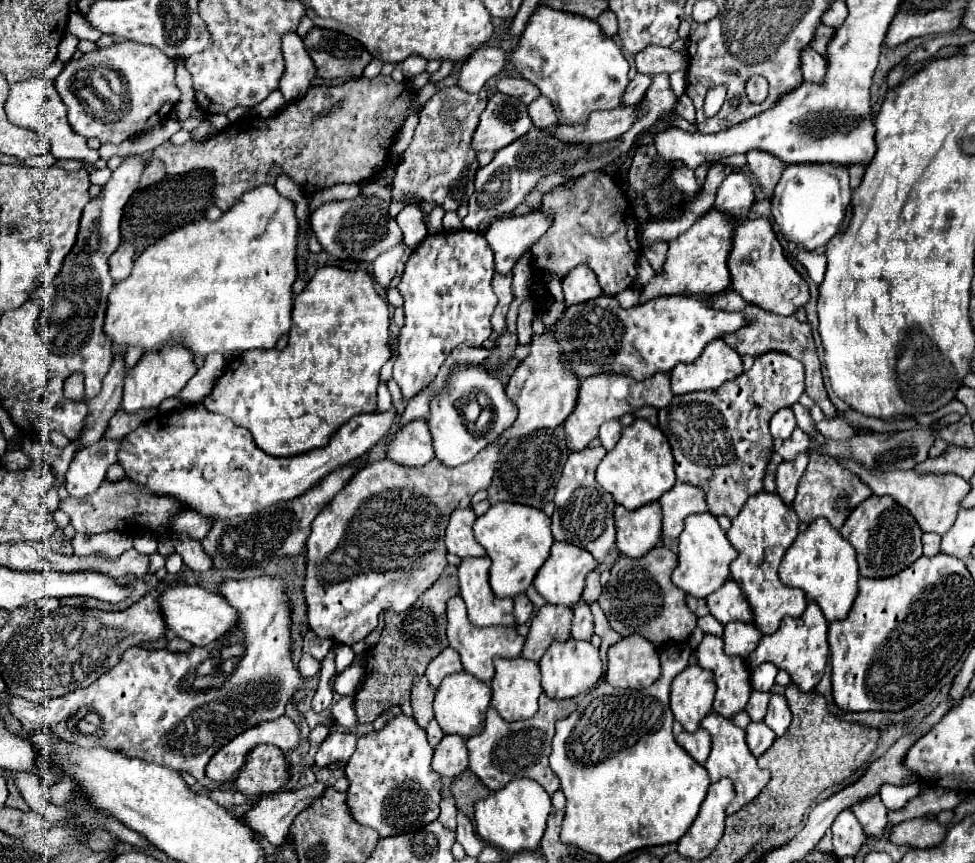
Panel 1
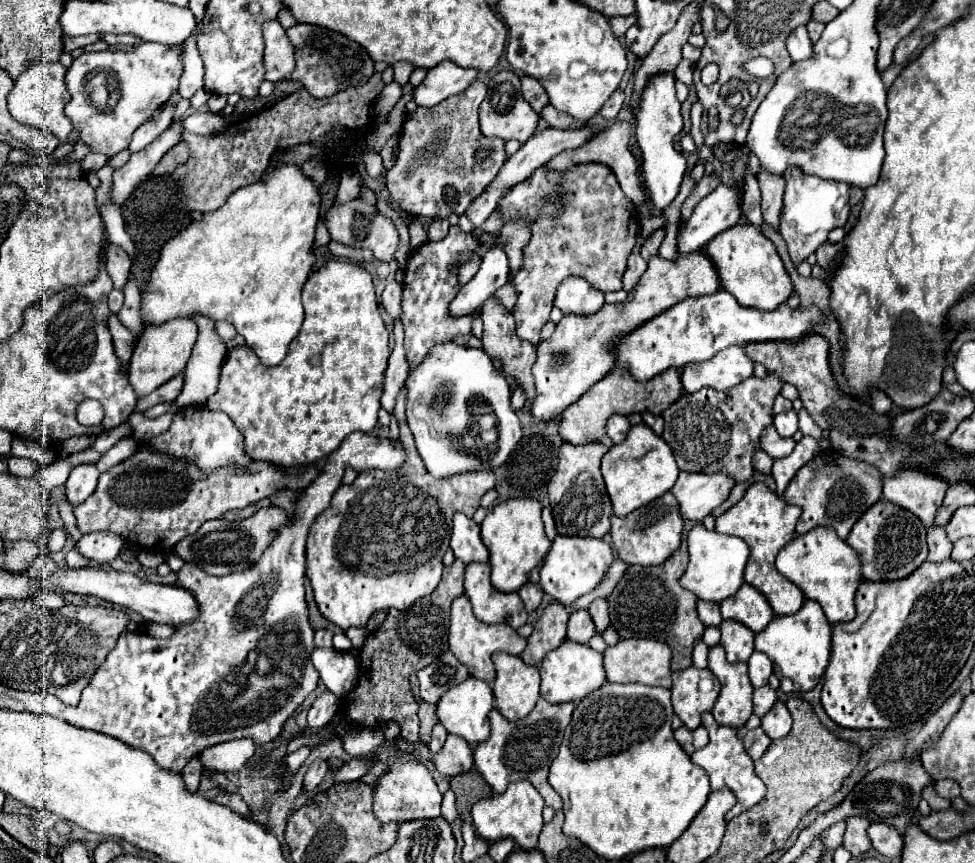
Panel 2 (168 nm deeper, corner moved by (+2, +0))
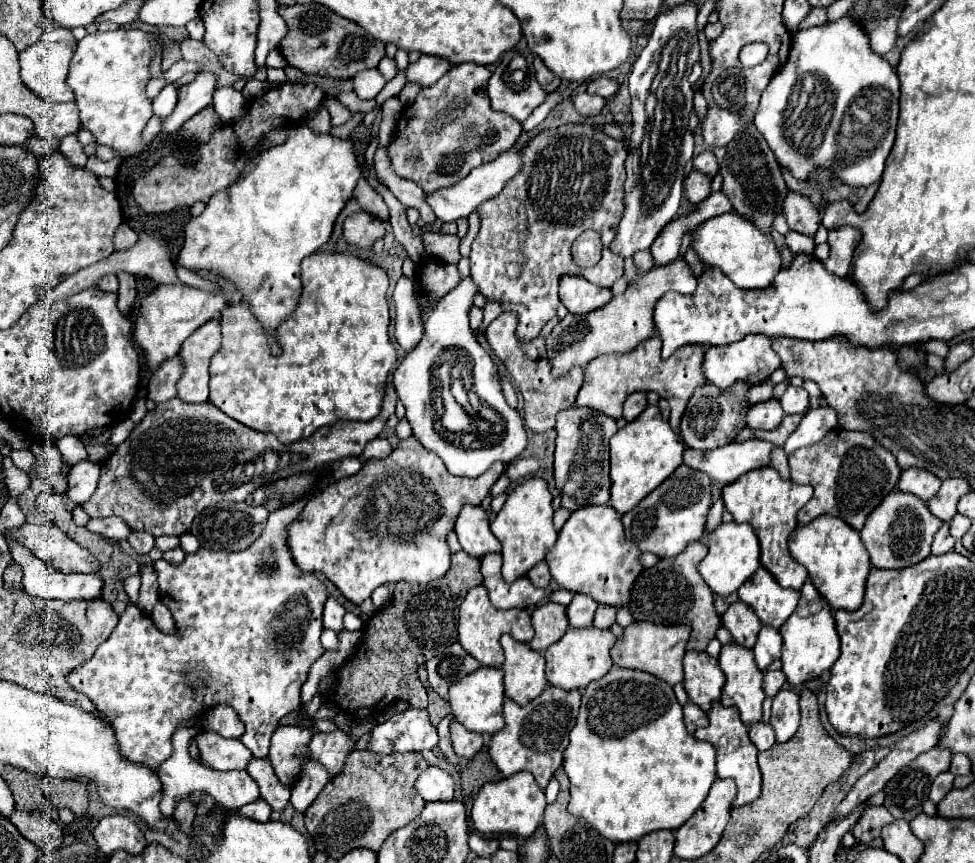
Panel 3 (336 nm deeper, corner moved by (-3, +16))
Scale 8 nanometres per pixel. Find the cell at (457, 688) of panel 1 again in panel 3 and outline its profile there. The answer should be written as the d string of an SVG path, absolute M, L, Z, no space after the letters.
M481 666L477 672L465 676L465 680L459 680L453 684L453 688L449 688L449 704L453 708L455 720L461 722L467 730L479 734L495 734L505 728L503 700L503 672L499 668Z

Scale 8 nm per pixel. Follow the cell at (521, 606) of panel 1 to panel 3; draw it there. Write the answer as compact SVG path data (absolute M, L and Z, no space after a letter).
M539 562L537 566L533 566L527 574L527 578L537 586L537 588L547 588L547 584L551 582L551 574L547 568L547 562Z

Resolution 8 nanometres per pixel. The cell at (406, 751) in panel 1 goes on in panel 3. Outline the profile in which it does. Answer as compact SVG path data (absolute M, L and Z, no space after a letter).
M431 766L417 778L417 792L423 796L425 802L453 800L455 784L453 784L453 778L445 770Z

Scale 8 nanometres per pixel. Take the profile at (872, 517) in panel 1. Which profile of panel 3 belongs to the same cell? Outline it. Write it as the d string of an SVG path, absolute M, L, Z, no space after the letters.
M899 490L893 496L887 496L881 502L881 508L875 508L861 530L863 544L869 550L873 568L907 568L931 554L931 540L941 528L941 520L933 516L923 500L913 494L901 494Z

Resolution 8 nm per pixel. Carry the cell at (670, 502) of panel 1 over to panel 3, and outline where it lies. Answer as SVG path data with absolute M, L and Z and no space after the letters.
M747 440L741 444L727 444L709 452L701 450L685 450L683 462L689 464L689 468L705 472L711 480L717 480L721 484L729 484L737 480L743 472L769 466L771 452L777 446L767 440Z

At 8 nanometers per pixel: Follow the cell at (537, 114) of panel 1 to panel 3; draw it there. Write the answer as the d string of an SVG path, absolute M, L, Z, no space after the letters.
M583 92L583 94L577 94L577 96L573 98L573 104L575 104L577 112L581 112L583 116L595 116L595 114L599 114L601 108L605 106L605 98L601 98L601 96L591 96L591 94Z

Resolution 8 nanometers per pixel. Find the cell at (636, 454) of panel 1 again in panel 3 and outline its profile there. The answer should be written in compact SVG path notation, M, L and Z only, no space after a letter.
M647 406L645 412L617 430L611 438L611 500L609 504L625 514L633 510L649 492L653 492L679 464L683 462L683 446L677 442L669 422L663 420L657 406Z

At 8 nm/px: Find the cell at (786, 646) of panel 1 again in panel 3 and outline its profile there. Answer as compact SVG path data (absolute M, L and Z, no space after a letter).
M811 580L803 584L799 606L789 616L789 620L781 626L779 632L783 636L783 652L781 652L783 672L791 686L821 676L825 670L829 670L835 664L835 658L839 656L839 636L835 632L833 612L829 604L821 598L821 594L815 590Z

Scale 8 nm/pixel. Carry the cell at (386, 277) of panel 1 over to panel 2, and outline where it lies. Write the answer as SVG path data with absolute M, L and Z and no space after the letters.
M388 282L382 294L382 304L392 318L400 318L400 300L402 300L402 286L398 282Z

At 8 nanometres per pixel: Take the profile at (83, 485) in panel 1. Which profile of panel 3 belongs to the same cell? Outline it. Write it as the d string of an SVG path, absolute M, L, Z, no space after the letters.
M83 460L75 464L67 476L67 496L75 504L87 502L99 482L99 464L93 464L89 460Z

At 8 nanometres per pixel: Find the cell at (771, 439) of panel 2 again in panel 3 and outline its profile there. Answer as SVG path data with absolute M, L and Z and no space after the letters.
M769 398L747 410L745 426L751 430L775 430L781 424L783 416L785 416L785 412L783 412L779 400Z

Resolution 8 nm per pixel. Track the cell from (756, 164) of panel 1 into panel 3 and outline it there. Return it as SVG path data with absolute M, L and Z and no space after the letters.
M789 192L787 200L785 200L785 212L787 216L787 224L791 230L805 234L805 236L815 236L817 230L821 228L821 212L809 202L807 196L797 194L797 192Z

